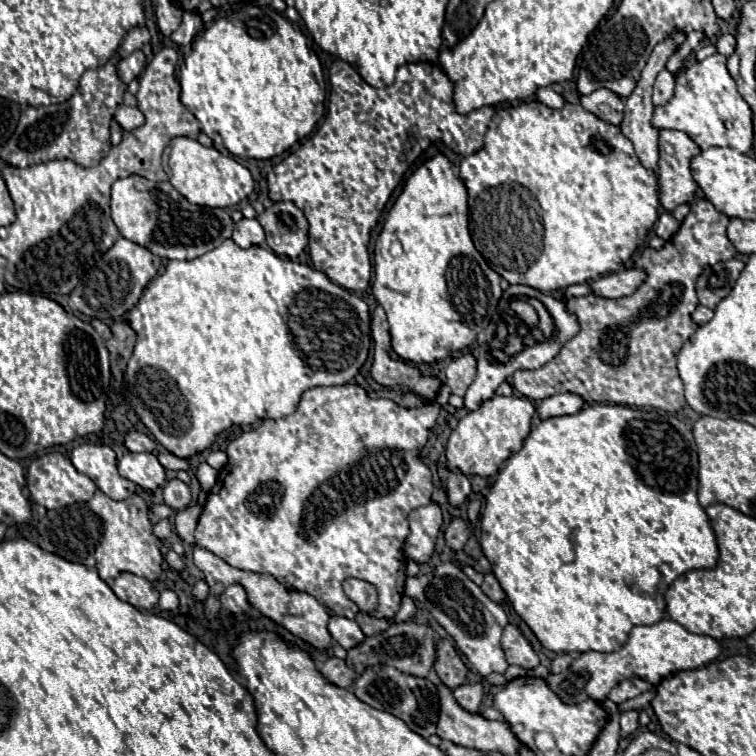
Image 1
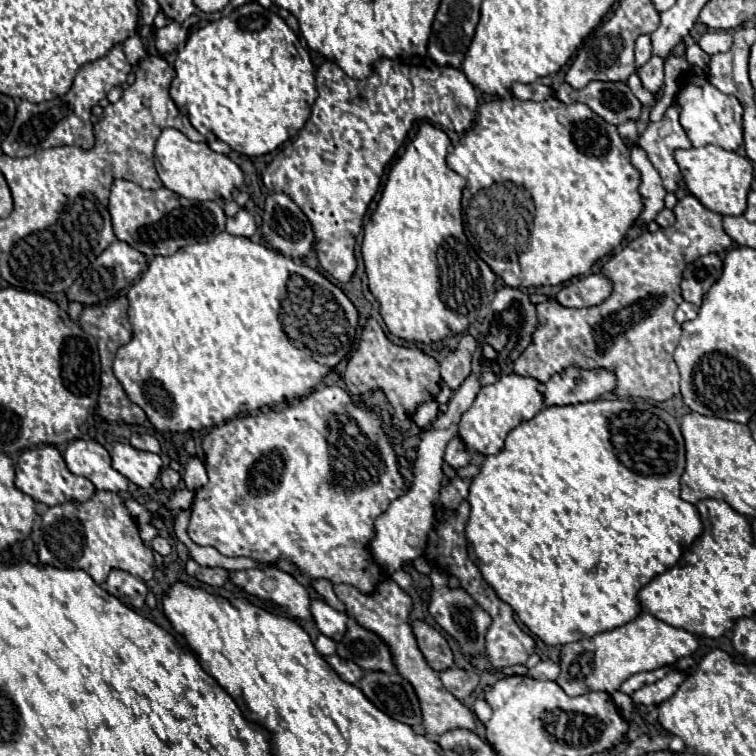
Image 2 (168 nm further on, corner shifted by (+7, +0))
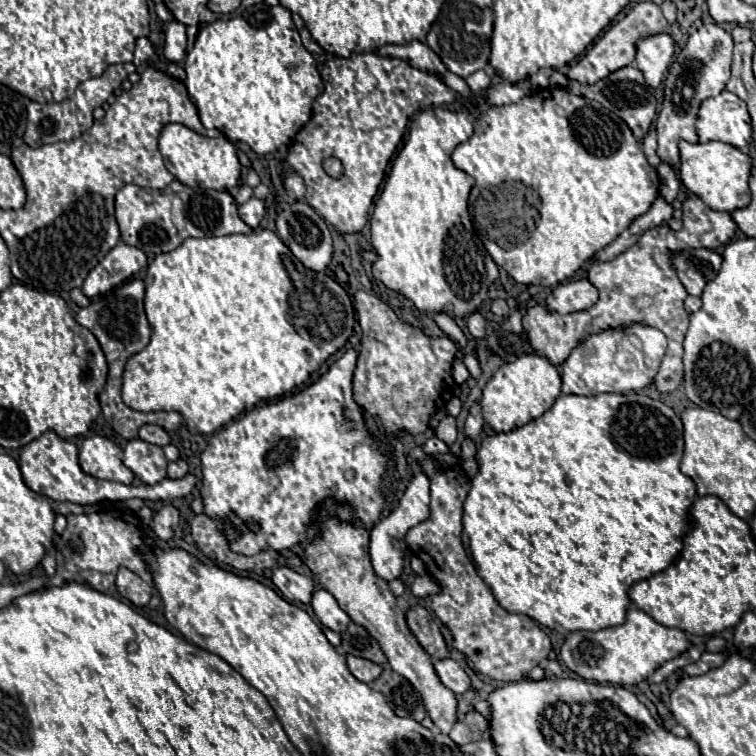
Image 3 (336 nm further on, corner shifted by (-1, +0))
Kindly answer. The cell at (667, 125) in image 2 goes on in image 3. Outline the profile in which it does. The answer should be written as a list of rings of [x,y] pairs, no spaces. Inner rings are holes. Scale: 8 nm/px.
[[[708,23],[690,35],[686,47],[678,53],[676,61],[670,65],[664,79],[664,103],[656,121],[658,155],[664,163],[676,165],[680,161],[680,153],[678,153],[680,139],[698,143],[698,133],[696,133],[698,109],[704,99],[718,95],[726,89],[726,83],[730,79],[732,47],[734,41],[730,31],[726,31],[716,23]]]

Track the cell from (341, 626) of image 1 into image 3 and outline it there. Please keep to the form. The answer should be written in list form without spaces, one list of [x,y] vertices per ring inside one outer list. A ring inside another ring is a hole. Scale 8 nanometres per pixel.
[[[326,589],[314,591],[312,609],[314,609],[314,613],[316,613],[316,617],[320,619],[322,625],[326,625],[326,627],[330,627],[332,631],[338,631],[338,633],[346,631],[350,617],[348,617],[348,613],[344,613],[340,609],[336,599]]]

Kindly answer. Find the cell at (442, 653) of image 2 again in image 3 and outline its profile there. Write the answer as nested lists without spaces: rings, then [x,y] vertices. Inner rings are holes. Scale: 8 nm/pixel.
[[[412,605],[406,611],[406,623],[412,635],[418,639],[418,643],[424,647],[424,651],[430,657],[434,659],[448,657],[448,649],[446,649],[446,643],[438,625],[432,621],[430,613],[422,605]]]

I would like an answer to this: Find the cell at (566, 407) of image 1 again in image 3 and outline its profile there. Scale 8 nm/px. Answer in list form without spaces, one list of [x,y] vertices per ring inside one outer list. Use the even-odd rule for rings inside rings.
[[[634,323],[630,327],[610,327],[592,333],[586,341],[572,349],[562,363],[562,391],[574,395],[626,393],[640,391],[654,383],[660,361],[666,351],[666,337],[656,327]]]

